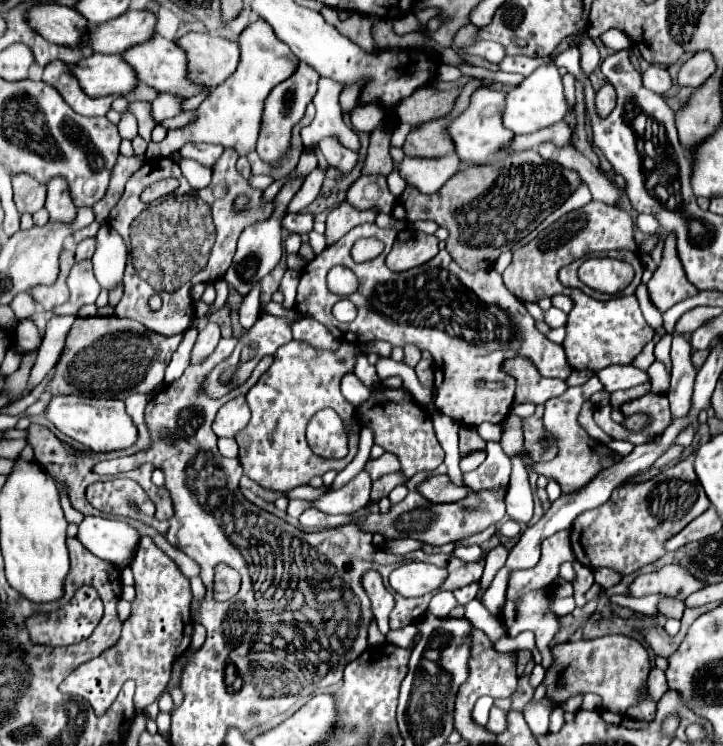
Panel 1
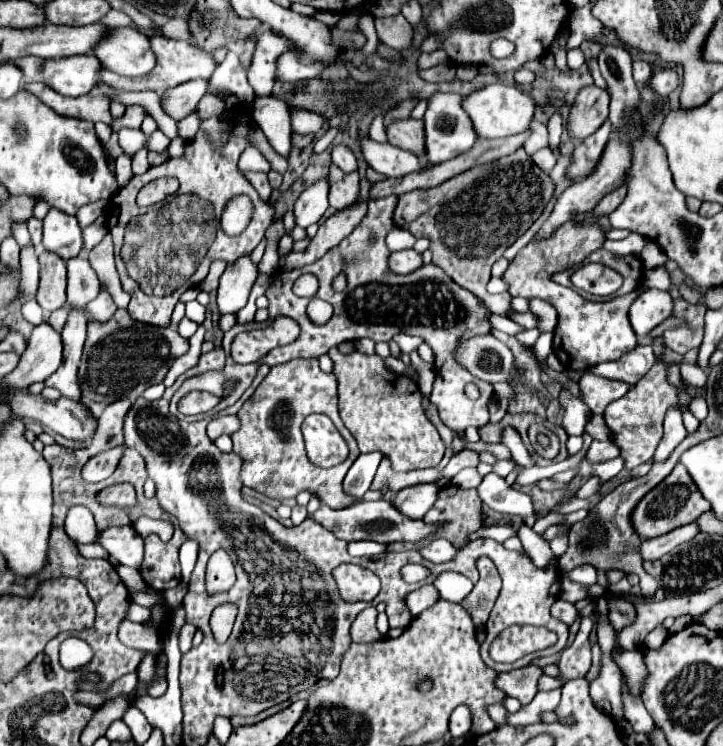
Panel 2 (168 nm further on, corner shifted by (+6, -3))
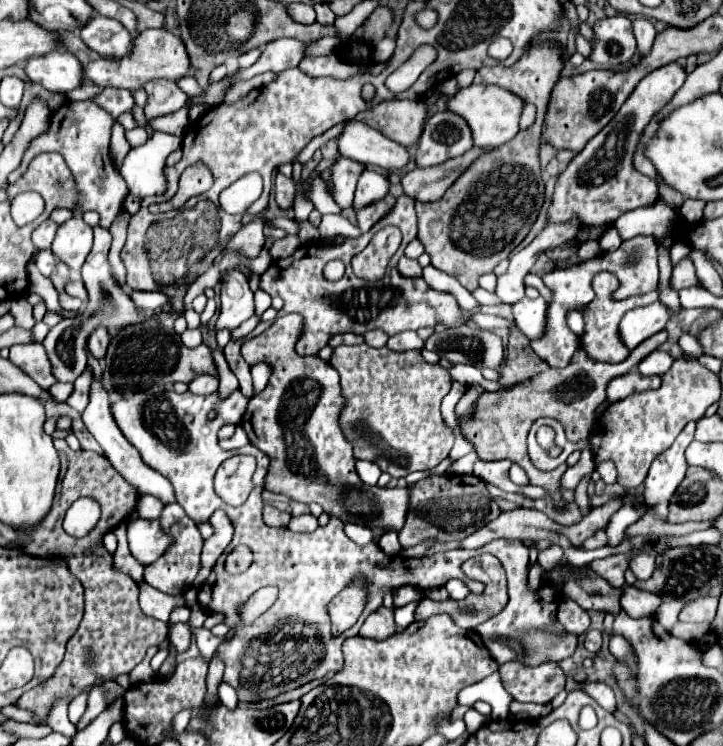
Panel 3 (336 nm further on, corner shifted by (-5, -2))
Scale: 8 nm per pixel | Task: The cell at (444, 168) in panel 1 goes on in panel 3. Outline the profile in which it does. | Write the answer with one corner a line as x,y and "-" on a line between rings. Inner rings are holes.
349,121
339,135
339,153
363,165
377,165
387,171
403,169
411,155
407,147
391,141
373,127
357,121

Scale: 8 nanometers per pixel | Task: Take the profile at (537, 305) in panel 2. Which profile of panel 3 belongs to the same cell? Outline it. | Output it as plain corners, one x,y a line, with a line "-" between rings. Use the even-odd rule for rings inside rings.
543,297
537,299
523,299
513,305
513,319
521,333
529,339
541,339
547,327
547,309
549,303

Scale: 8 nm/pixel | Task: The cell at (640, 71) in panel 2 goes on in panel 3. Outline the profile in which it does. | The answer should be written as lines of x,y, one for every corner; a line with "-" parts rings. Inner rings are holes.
639,17
639,19
633,21
633,31
635,31
635,39
637,39
639,59
643,59
643,57
649,53
653,41
655,41
655,35
657,35
657,33
655,33
655,27
651,25
651,21

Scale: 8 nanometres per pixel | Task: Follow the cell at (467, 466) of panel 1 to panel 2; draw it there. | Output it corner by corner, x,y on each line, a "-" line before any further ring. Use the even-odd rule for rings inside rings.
466,468
452,478
454,486
464,486
464,488
478,488
480,482
482,482
482,476
478,474
476,468

